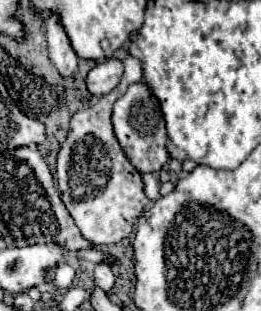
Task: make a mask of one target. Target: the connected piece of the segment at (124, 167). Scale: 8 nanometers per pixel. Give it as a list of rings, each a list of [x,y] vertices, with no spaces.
[[[129,55],[123,61],[123,69],[123,77],[111,93],[103,95],[95,105],[77,111],[69,119],[69,133],[57,153],[57,183],[61,201],[71,213],[75,225],[81,229],[81,235],[93,247],[111,245],[129,237],[137,219],[149,205],[149,199],[143,193],[141,173],[121,151],[111,125],[113,103],[127,91],[131,83],[141,81],[141,63],[135,57]]]

